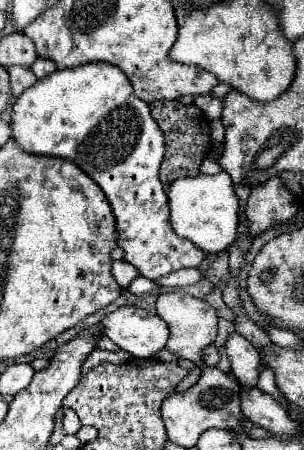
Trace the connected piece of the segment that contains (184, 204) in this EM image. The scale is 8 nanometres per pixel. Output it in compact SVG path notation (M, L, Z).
M227 172L215 176L199 174L193 178L177 178L169 186L169 208L175 234L191 240L203 252L217 254L233 244L239 222L239 202L233 192L233 180Z

